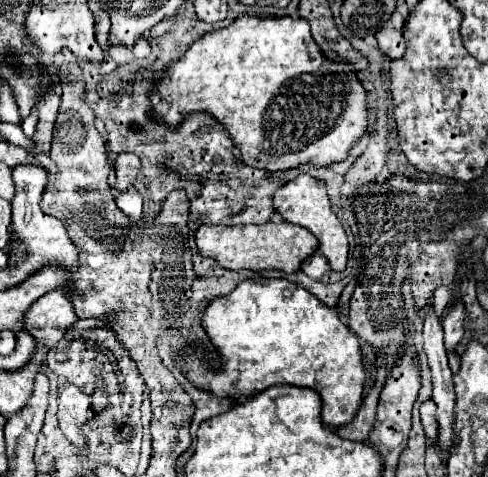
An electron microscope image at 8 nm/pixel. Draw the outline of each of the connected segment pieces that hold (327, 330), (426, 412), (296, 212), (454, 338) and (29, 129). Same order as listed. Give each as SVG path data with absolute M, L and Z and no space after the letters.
M247 279L235 287L227 297L215 299L203 313L203 327L211 343L221 353L219 371L211 371L201 365L201 355L195 351L185 351L183 371L185 375L201 389L211 391L219 397L245 395L251 397L261 393L271 385L299 385L311 387L321 395L323 411L321 419L327 425L347 425L357 415L363 403L363 383L365 383L365 365L361 363L361 345L359 337L339 319L337 307L327 307L319 303L315 295L307 289L287 281L287 279Z
M431 399L425 401L423 407L421 407L421 423L423 423L423 427L425 427L425 435L427 435L427 439L433 441L435 451L441 453L441 449L437 447L437 427L439 427L439 423L437 423L435 411L437 411L437 405L435 405Z
M299 173L293 181L285 183L275 193L273 205L287 221L309 229L319 239L319 249L329 259L329 265L331 265L333 271L345 269L347 253L349 253L349 239L347 239L347 233L345 233L345 227L341 225L341 219L331 209L331 197L327 195L327 187L325 187L323 181L311 177L309 173Z
M455 303L449 311L449 315L443 319L443 331L445 331L445 349L451 353L455 351L455 347L459 345L459 341L465 335L463 329L463 321L465 321L465 309L463 303Z
M33 109L33 111L29 113L29 117L21 123L21 129L25 131L27 137L33 137L33 133L35 133L35 129L37 129L37 119L39 119L39 113L37 113L37 109Z

